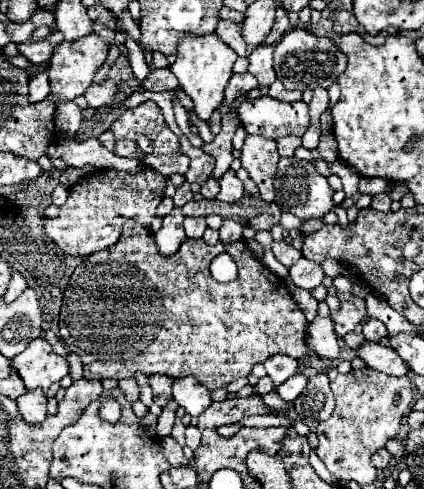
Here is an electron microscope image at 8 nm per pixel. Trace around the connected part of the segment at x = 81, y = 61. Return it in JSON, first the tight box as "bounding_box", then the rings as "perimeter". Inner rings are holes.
{"bounding_box":[50,33,110,103],"perimeter":[[[92,33],[92,37],[82,37],[80,41],[62,41],[56,47],[56,53],[52,55],[50,61],[50,99],[58,103],[68,103],[74,101],[78,95],[84,95],[84,91],[92,85],[92,79],[96,71],[104,65],[108,51],[110,51],[110,41]]]}

